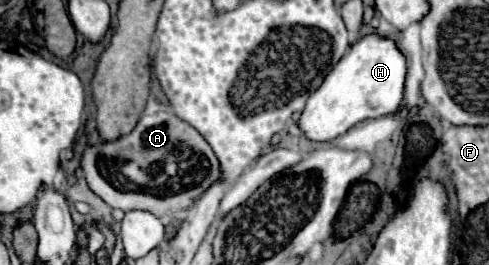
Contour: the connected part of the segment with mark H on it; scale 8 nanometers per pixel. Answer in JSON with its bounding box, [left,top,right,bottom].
[299,33,407,141]

